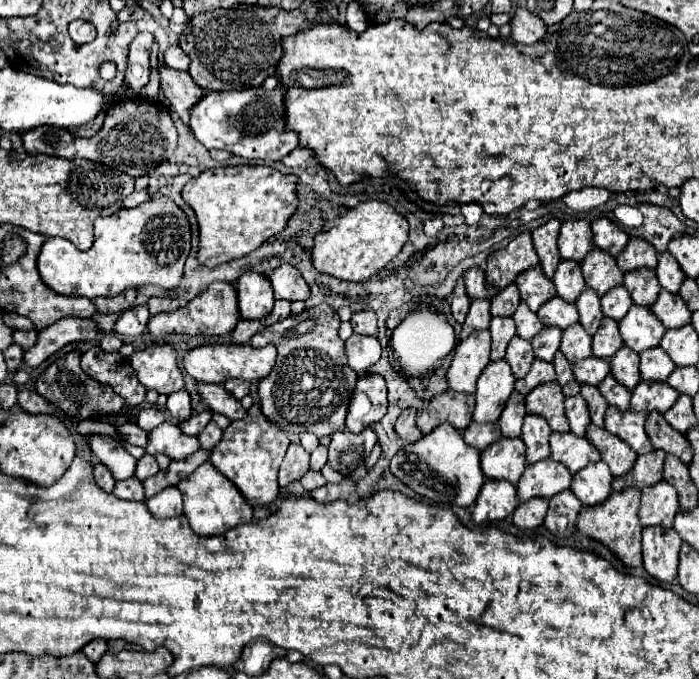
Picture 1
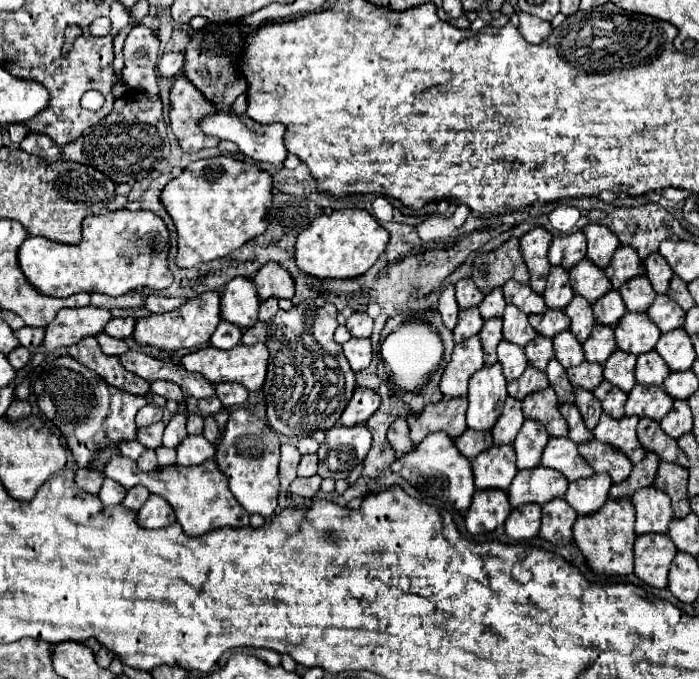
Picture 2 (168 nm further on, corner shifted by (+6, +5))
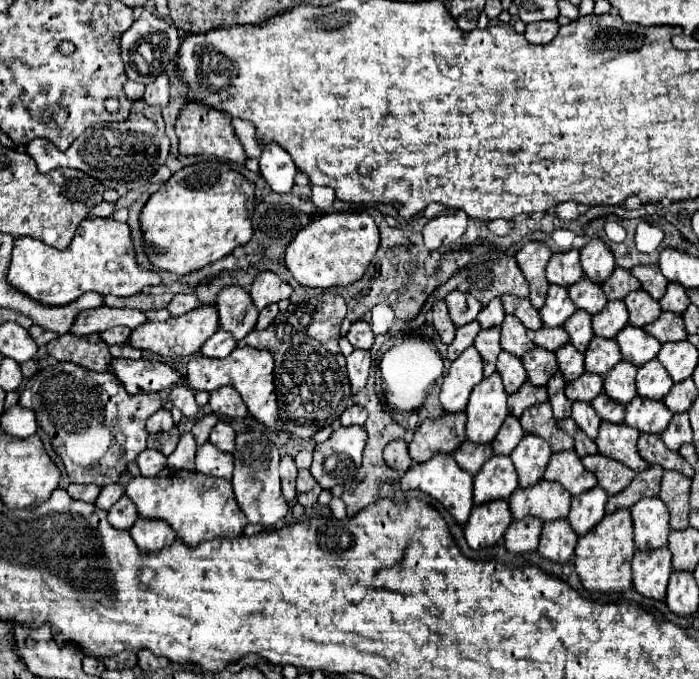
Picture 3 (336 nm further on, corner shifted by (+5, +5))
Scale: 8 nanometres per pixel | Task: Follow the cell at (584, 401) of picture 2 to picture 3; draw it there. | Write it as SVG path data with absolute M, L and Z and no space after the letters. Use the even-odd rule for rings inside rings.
M574 403L570 417L578 423L578 427L580 427L590 439L596 437L600 419L598 419L598 413L594 411L594 407L592 407L590 403Z

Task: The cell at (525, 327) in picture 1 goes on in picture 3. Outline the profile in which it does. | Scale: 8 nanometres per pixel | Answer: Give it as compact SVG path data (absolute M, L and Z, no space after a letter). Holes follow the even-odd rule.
M506 315L500 329L502 329L500 345L504 351L510 351L516 357L522 357L530 349L534 349L534 343L530 343L530 339L526 335L526 327L522 327L522 323L518 323L518 319L514 319L514 315Z

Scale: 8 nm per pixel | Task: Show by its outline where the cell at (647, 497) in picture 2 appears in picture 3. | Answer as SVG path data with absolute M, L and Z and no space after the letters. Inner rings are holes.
M658 497L640 499L630 511L638 549L658 549L668 543L670 511L666 511L666 505Z

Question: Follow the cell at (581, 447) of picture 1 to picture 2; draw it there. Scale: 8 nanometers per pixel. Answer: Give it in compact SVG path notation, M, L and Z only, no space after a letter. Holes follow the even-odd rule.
M565 437L549 439L549 443L547 443L545 451L543 451L541 465L563 473L569 483L573 483L577 479L587 479L587 477L591 477L595 473L581 459L581 455L577 453L577 445L571 443L571 439L565 439Z

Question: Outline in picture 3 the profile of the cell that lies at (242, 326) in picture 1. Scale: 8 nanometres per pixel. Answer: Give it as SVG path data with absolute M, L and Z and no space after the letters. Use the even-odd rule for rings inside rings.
M216 331L204 345L202 345L202 349L200 349L200 353L204 355L204 357L218 357L218 359L222 359L222 357L228 357L234 349L236 349L236 341L234 341L234 337L232 335L226 335L226 331Z

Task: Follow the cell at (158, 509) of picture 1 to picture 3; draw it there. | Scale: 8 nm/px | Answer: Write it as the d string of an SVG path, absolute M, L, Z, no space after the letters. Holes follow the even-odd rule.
M136 519L130 535L144 553L156 553L176 539L174 529L158 519Z

